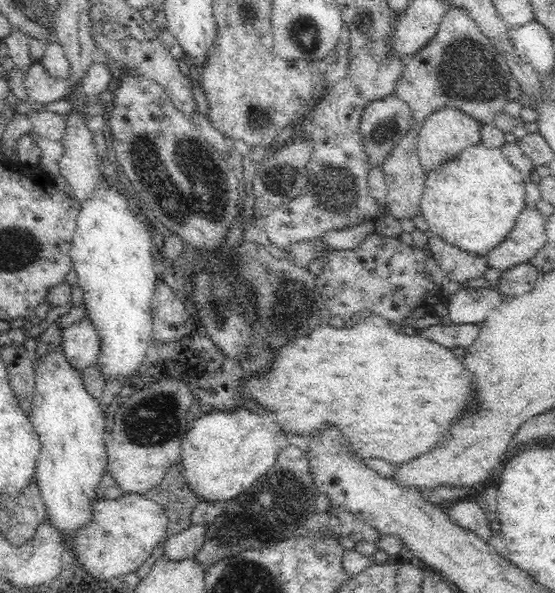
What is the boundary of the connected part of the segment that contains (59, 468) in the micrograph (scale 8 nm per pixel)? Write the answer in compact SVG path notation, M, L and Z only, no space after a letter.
M53 344L48 352L36 358L33 355L34 380L36 381L32 410L28 413L32 426L40 437L40 454L36 461L33 477L36 478L41 498L45 502L46 517L59 532L63 532L65 542L72 548L72 535L75 530L86 526L92 518L91 504L95 499L95 488L106 473L107 456L105 439L108 438L108 427L105 423L105 411L100 399L92 397L83 386L81 371L67 360L61 344Z

